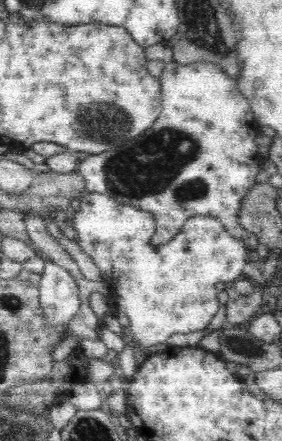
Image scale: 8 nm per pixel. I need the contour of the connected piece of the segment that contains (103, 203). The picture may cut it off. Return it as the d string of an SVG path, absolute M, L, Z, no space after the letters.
M89 192L80 198L80 209L79 211L73 213L70 218L70 224L74 227L75 231L77 231L76 243L79 244L83 253L88 255L96 263L97 267L99 267L100 274L102 275L102 281L115 291L115 293L113 293L113 305L115 305L117 313L127 315L129 318L129 328L132 331L132 335L130 336L146 348L151 347L151 345L157 345L157 343L166 343L173 333L191 333L207 328L207 325L211 323L211 319L215 317L215 313L217 313L219 307L222 305L219 300L217 300L218 292L215 289L215 285L217 285L220 281L227 283L229 281L233 281L233 279L243 278L243 267L245 267L245 263L247 263L249 257L248 247L243 240L234 238L224 228L222 222L211 216L190 217L188 220L184 221L181 231L176 233L175 237L172 237L163 245L153 245L152 237L155 235L157 226L155 218L151 212L146 212L145 210L132 205L121 204L114 201L113 198L97 192Z

